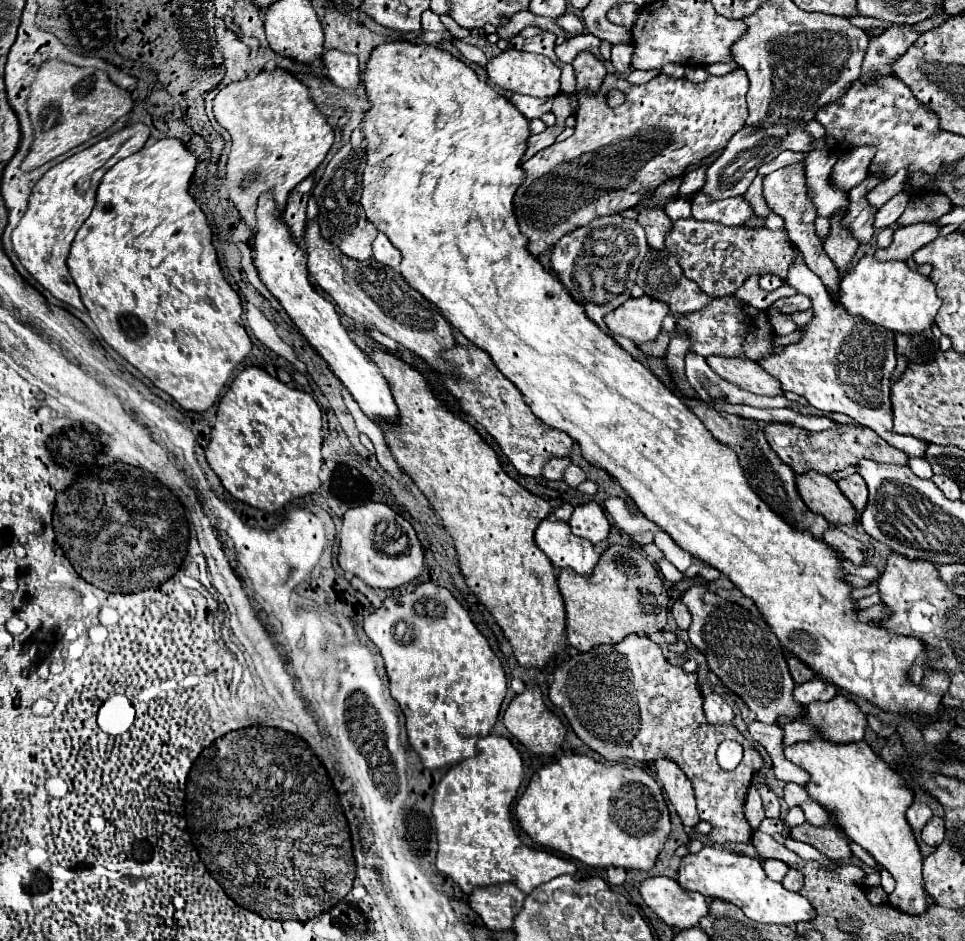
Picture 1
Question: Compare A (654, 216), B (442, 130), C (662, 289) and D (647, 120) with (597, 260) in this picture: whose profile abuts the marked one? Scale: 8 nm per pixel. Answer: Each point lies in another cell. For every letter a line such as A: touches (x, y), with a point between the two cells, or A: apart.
A: touches (644, 231)
B: touches (574, 300)
C: touches (639, 265)
D: touches (585, 224)

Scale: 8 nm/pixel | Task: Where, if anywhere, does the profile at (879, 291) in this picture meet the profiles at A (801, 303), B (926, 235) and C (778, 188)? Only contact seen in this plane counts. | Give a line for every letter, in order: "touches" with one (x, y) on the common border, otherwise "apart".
A: apart
B: touches (888, 259)
C: touches (838, 285)

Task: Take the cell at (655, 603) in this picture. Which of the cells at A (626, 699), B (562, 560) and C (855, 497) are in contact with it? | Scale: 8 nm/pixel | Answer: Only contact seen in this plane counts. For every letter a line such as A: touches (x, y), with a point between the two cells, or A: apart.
A: touches (616, 642)
B: touches (582, 574)
C: apart

